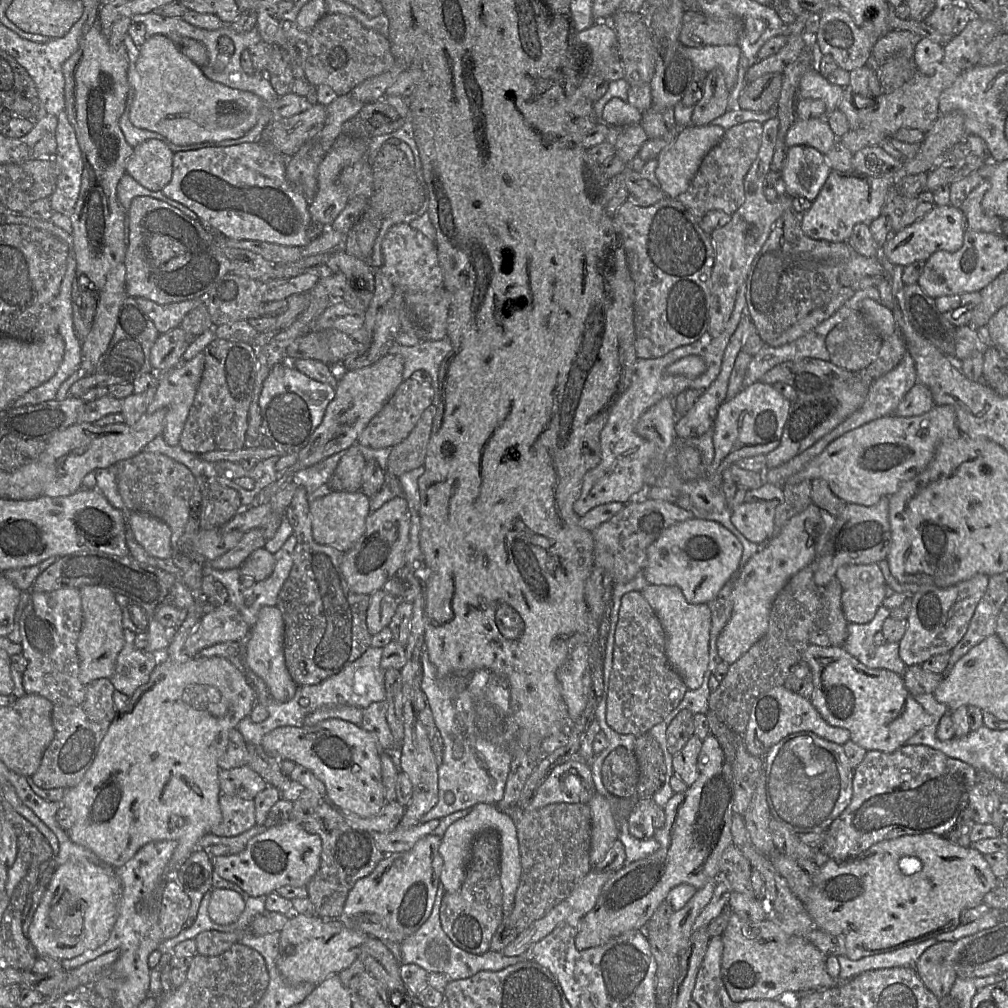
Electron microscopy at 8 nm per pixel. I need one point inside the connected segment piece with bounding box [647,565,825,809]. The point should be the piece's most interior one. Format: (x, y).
(766, 665)

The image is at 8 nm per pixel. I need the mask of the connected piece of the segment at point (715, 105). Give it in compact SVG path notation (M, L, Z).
M721 68L706 73L703 95L693 107L692 125L707 125L723 115L728 109L729 93L725 73Z

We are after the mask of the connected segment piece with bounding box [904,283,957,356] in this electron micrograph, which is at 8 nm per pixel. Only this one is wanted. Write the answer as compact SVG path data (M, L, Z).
M917 284L904 286L905 306L913 328L946 356L955 350L956 326L938 309L935 299Z

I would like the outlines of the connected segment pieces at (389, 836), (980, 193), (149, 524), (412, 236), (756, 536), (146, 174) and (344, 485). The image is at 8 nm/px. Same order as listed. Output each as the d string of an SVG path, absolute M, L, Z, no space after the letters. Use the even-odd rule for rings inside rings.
M434 819L408 828L398 825L388 833L373 832L372 837L384 855L406 852L411 850L420 839L432 834L439 822L440 819Z
M984 179L965 199L960 207L964 216L965 229L979 232L999 232L1003 219L997 216L988 216L982 208L982 199L990 189L990 182Z
M127 511L127 527L148 555L163 560L172 558L172 533L165 522L147 513Z
M396 224L388 230L382 243L382 255L381 271L396 288L401 288L405 294L409 292L434 291L444 287L444 278L438 261L436 244L420 231L413 229L410 224Z
M779 501L743 503L731 516L732 523L751 542L771 540L774 533L776 508Z
M146 140L134 148L126 164L126 174L142 187L160 191L172 178L174 154L164 142Z
M359 452L343 455L327 483L331 491L360 491L365 463Z

